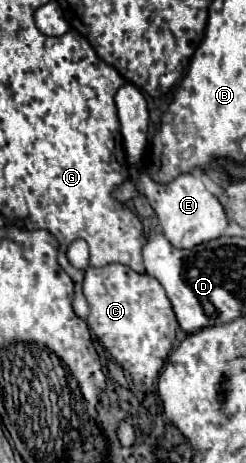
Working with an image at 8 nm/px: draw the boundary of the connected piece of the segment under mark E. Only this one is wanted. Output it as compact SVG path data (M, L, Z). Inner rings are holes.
M181 174L175 180L161 184L151 206L159 216L163 234L175 248L193 248L197 244L219 238L225 234L229 226L229 222L225 220L223 206L217 200L217 196L211 194L201 182L201 178L195 178L193 174Z

